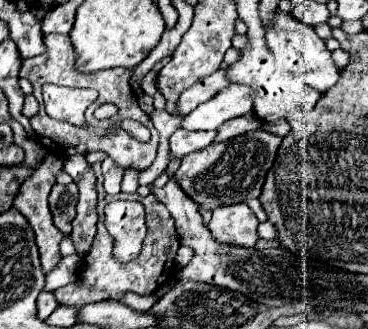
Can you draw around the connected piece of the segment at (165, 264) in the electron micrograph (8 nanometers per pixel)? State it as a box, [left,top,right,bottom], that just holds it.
[54,154,180,308]

